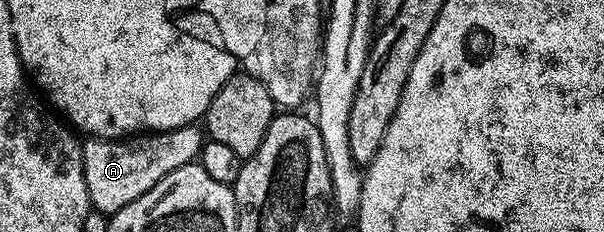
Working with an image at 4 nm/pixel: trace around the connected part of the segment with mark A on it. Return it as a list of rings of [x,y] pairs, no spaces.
[[[196,124],[173,130],[144,132],[123,140],[89,137],[83,143],[82,152],[82,172],[89,207],[105,216],[116,214],[126,208],[126,204],[138,200],[138,196],[150,192],[162,176],[170,176],[170,172],[178,168],[193,165],[199,159],[205,141],[205,131]]]

